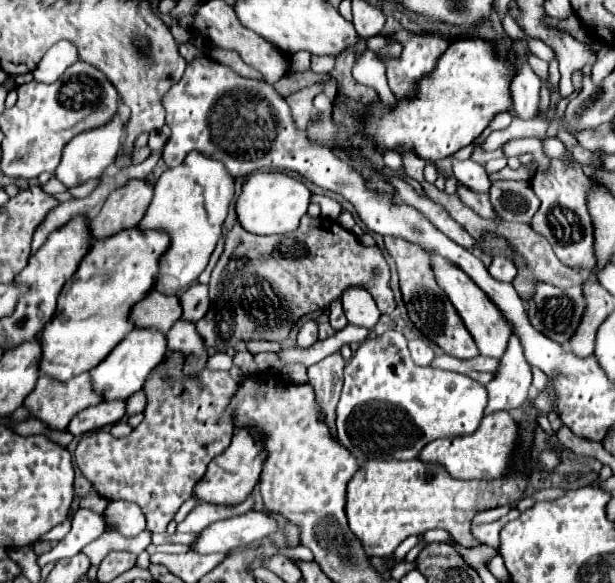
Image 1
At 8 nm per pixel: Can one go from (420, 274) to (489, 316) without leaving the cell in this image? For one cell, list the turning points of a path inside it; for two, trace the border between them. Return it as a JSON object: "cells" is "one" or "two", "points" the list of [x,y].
{"cells":"two","points":[[427,251],[437,283],[449,298],[450,304],[453,304],[454,312],[457,312],[463,320],[467,331],[475,340],[480,354]]}

